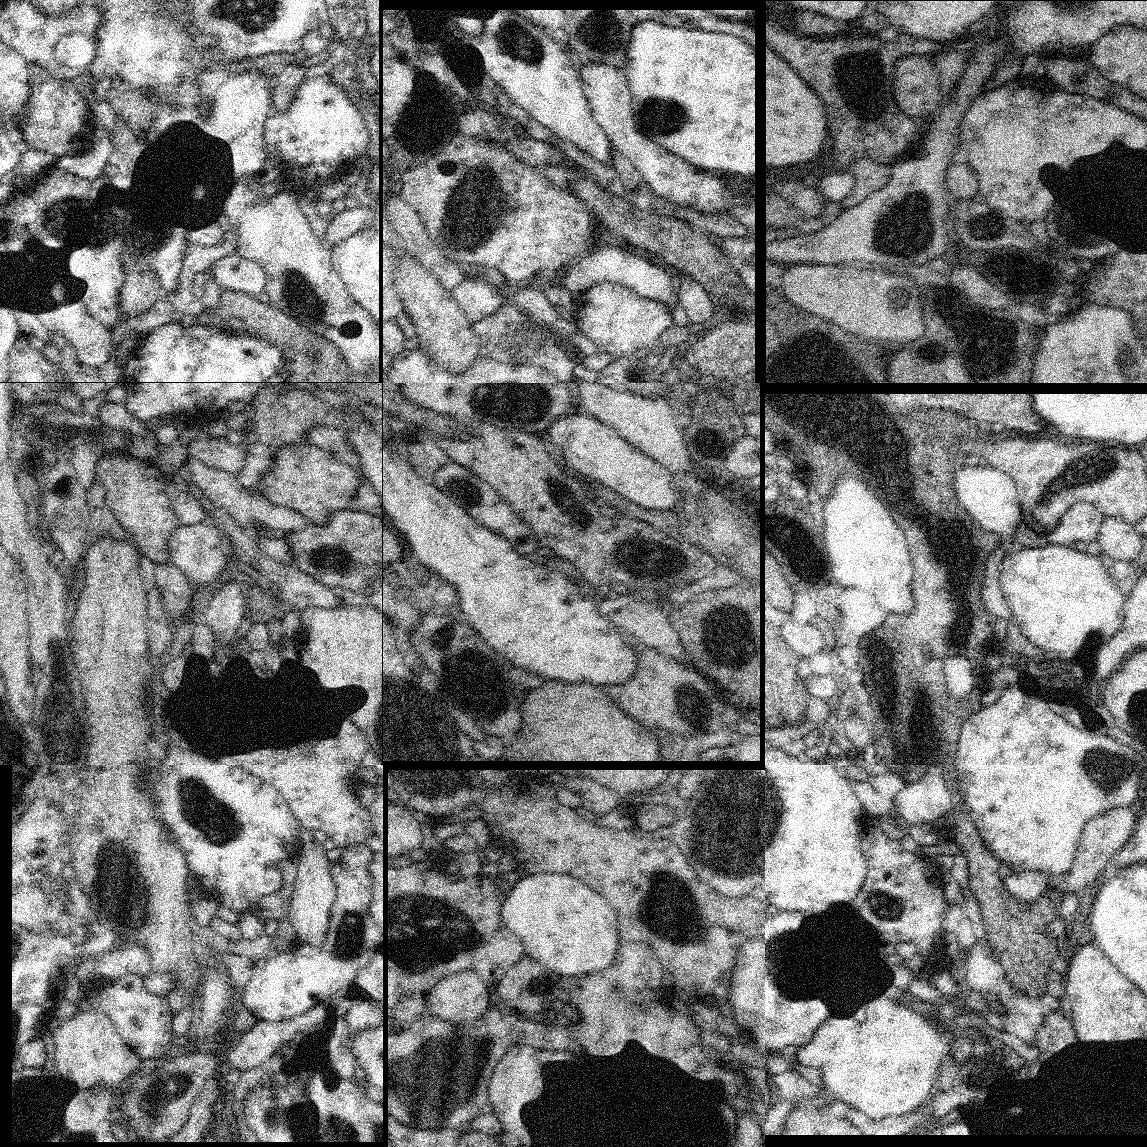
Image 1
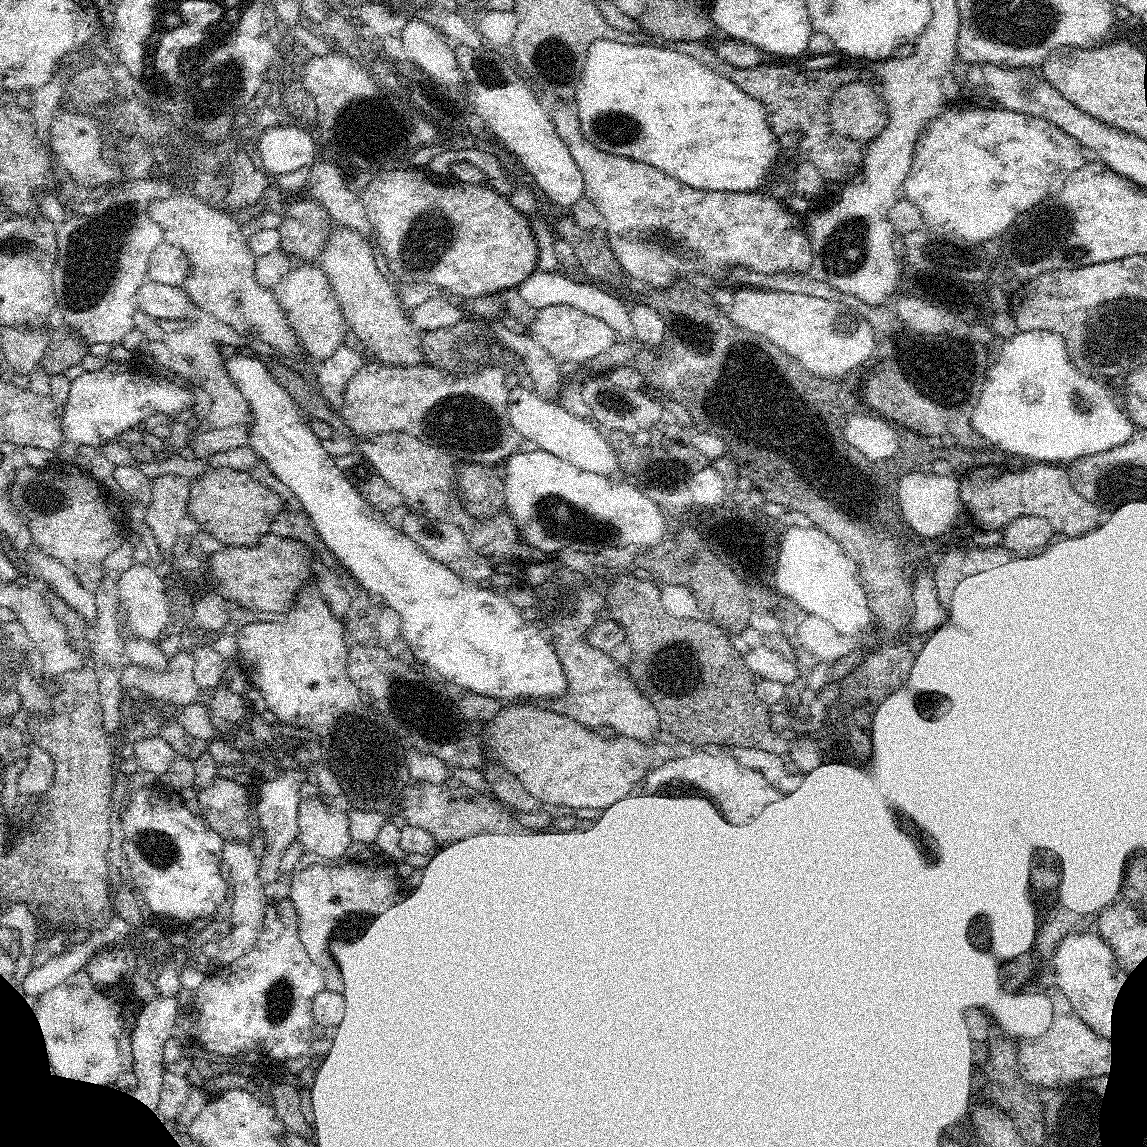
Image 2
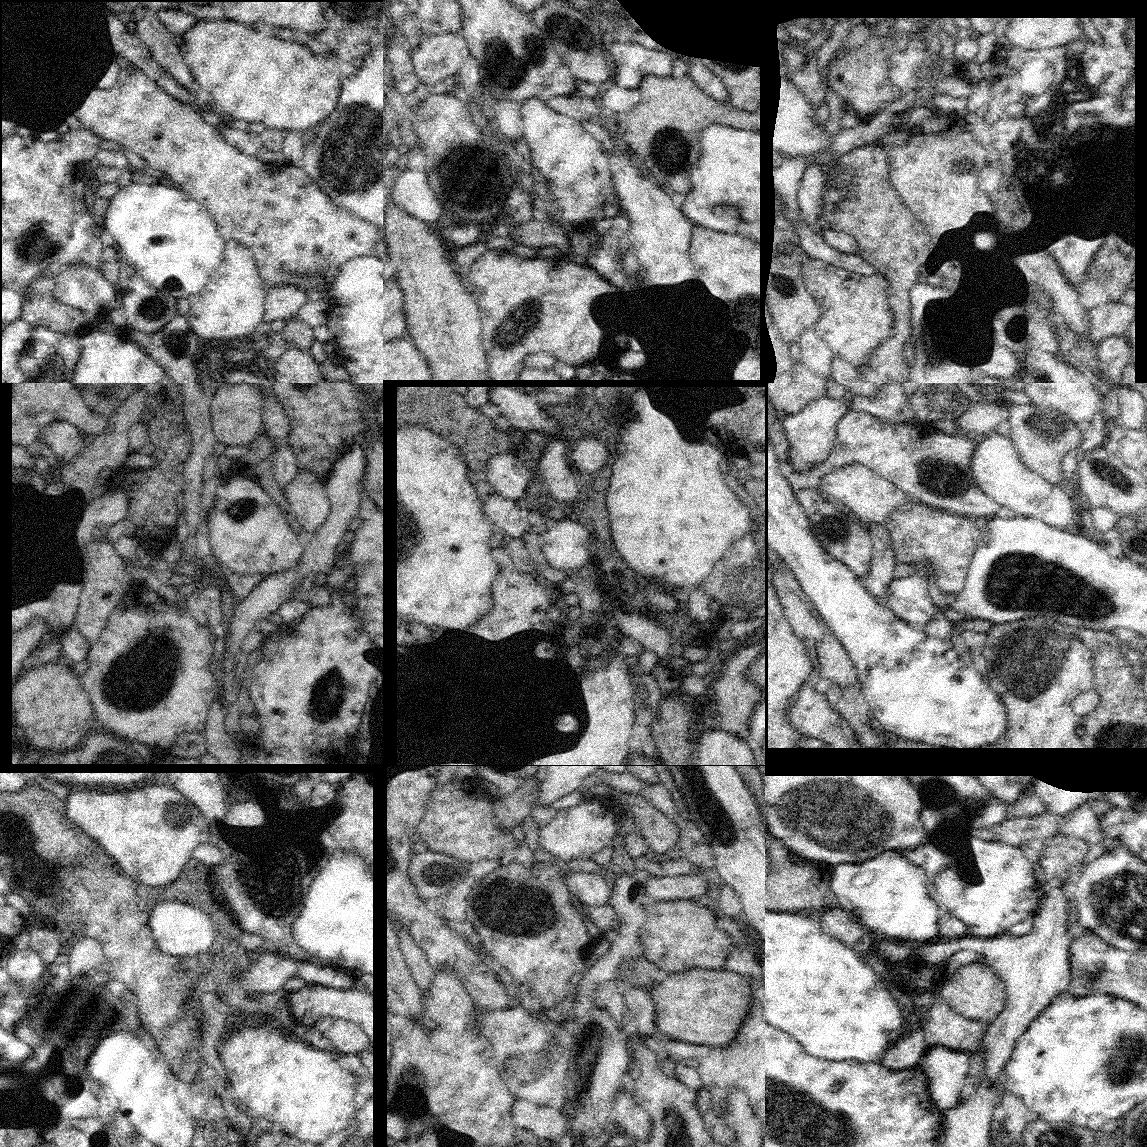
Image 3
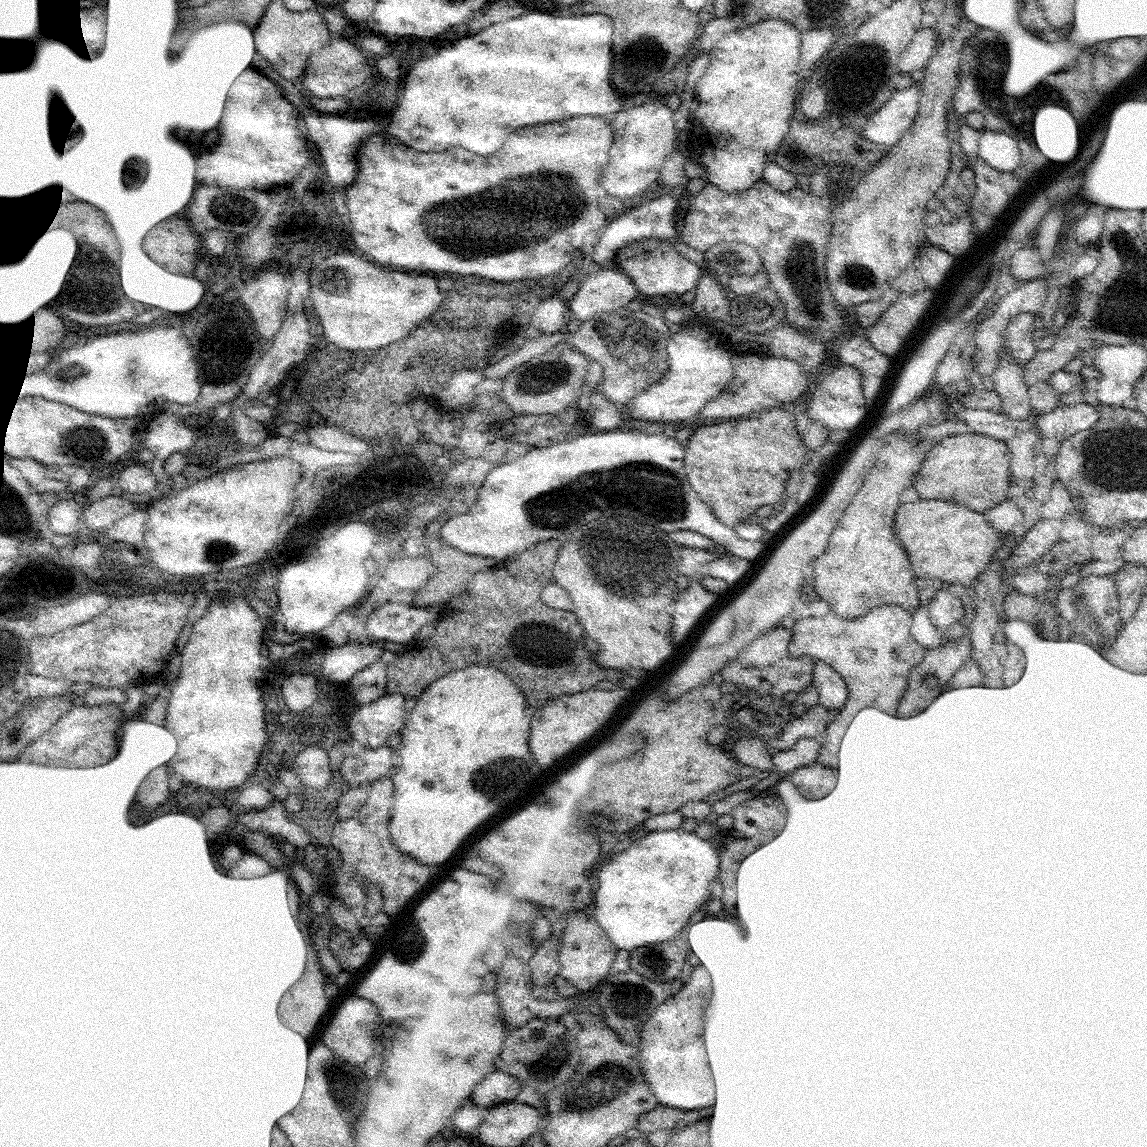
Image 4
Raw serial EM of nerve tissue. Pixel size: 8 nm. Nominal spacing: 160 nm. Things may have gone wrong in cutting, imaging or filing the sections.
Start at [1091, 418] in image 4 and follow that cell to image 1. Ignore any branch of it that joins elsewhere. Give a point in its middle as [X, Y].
[221, 488]

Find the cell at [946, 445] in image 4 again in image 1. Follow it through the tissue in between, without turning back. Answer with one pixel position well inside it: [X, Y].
[303, 478]

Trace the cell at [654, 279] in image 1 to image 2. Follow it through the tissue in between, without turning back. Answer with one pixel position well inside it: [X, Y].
[546, 289]

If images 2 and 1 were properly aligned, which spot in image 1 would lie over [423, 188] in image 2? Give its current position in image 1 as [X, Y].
[469, 173]

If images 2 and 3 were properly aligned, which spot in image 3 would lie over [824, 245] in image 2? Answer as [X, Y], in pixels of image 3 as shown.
[931, 1120]

